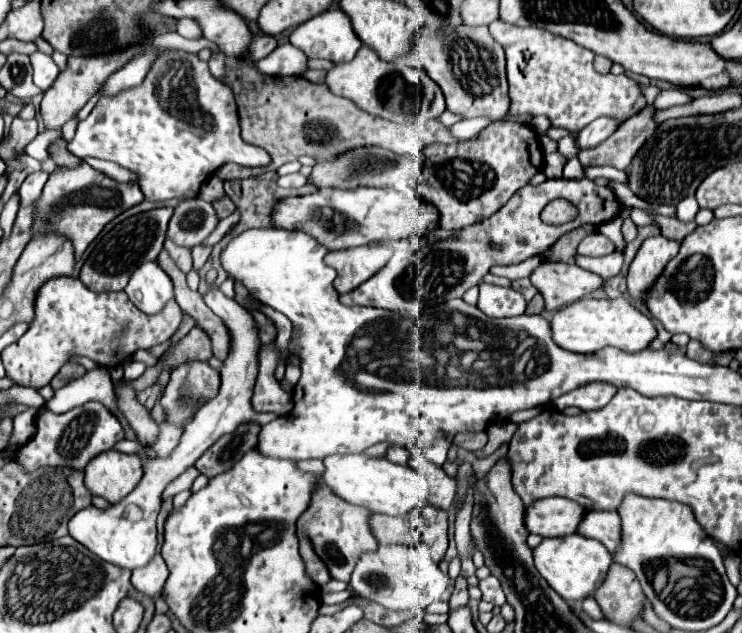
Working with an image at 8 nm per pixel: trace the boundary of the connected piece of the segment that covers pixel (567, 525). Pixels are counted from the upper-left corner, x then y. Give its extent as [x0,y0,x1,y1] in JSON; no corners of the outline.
[524,498,584,538]

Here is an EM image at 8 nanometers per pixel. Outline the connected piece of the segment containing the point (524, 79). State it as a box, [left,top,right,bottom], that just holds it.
[490,20,646,132]

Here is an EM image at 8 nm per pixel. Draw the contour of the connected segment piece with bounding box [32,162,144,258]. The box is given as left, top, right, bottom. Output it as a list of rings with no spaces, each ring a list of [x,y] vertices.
[[[80,162],[76,168],[58,168],[50,174],[42,196],[36,202],[36,222],[34,222],[34,236],[44,230],[54,230],[68,240],[72,240],[76,258],[88,248],[88,244],[98,236],[98,232],[118,214],[124,210],[140,204],[144,194],[140,192],[138,184],[122,184],[106,174],[94,170],[86,162]]]

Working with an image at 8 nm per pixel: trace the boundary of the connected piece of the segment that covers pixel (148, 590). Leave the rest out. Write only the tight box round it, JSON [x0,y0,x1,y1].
[132,554,168,598]

